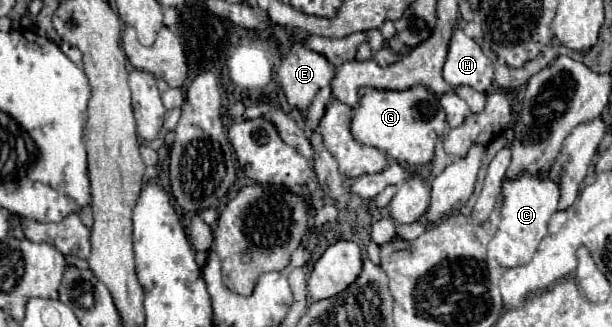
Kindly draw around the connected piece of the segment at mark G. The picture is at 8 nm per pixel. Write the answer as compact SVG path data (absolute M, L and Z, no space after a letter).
M411 86L407 90L361 88L359 104L353 108L349 122L349 130L357 142L373 146L393 160L409 162L409 166L423 166L433 160L437 138L445 134L445 128L445 110L425 86Z

